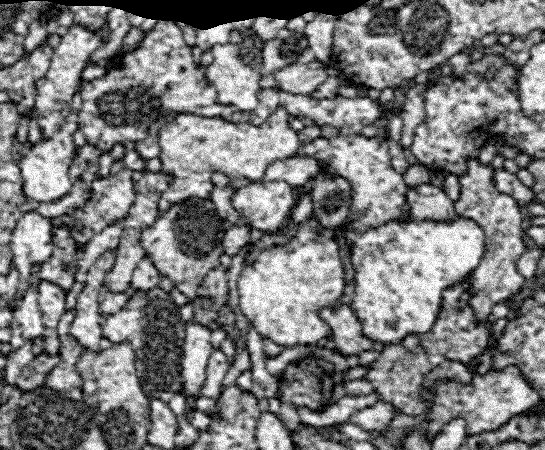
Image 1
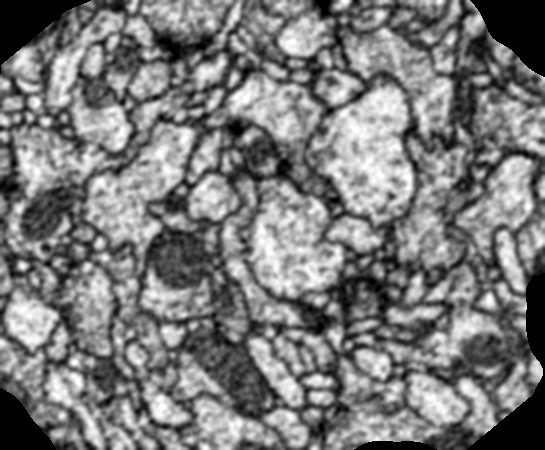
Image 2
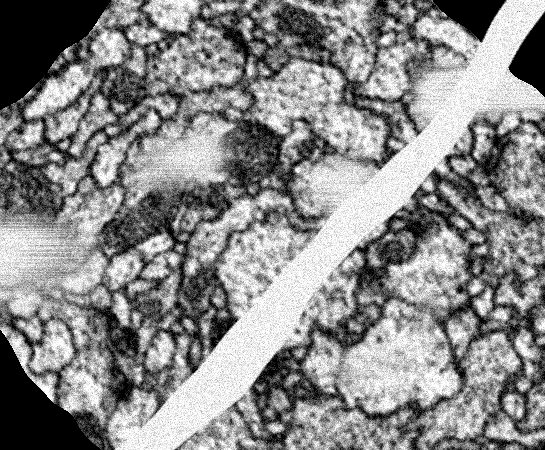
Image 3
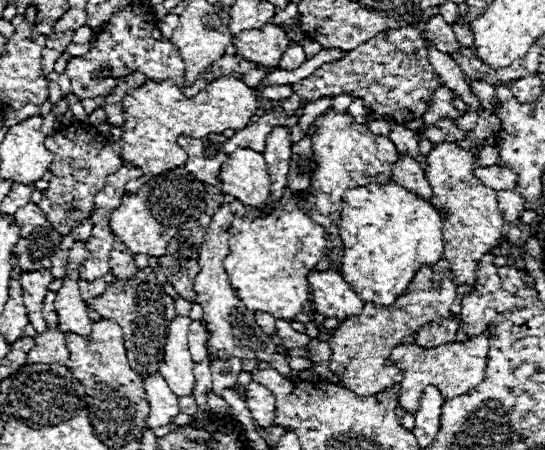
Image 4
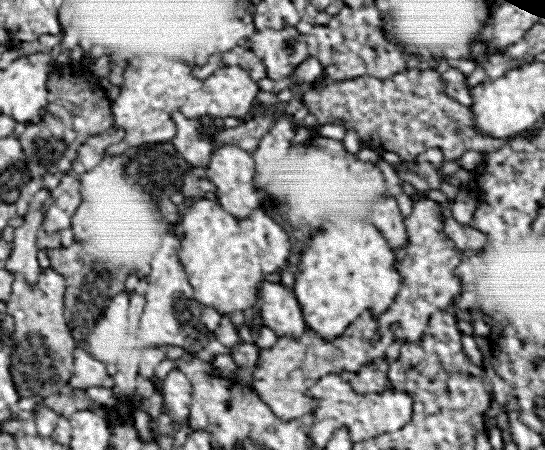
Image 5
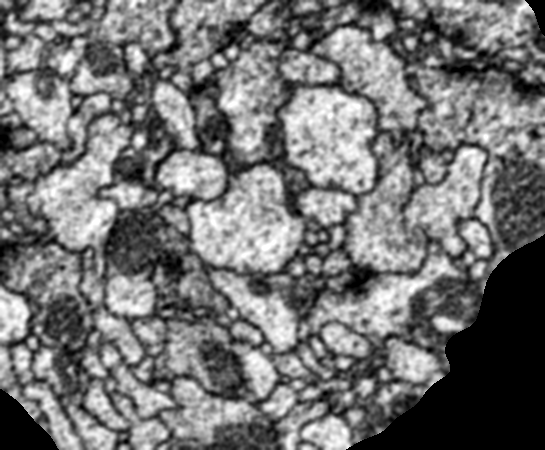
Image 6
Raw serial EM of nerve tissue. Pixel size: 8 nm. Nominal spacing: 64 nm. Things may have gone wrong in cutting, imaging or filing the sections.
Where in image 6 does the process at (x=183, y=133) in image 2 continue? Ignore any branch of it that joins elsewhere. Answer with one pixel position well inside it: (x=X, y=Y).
(x=66, y=200)

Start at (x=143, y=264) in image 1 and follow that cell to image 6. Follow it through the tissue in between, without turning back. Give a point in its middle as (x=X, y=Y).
(x=152, y=331)

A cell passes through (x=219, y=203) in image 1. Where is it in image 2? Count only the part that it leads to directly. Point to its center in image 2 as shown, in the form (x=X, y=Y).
(x=176, y=218)

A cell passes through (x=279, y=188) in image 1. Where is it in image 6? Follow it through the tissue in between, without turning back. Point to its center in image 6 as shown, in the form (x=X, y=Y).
(x=203, y=177)

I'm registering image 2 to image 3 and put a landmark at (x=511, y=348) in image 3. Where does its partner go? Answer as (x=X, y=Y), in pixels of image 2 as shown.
(x=362, y=43)

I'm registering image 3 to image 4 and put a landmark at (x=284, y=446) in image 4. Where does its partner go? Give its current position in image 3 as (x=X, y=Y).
(x=143, y=405)

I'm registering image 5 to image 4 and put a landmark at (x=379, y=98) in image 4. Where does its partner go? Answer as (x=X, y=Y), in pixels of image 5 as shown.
(x=381, y=129)

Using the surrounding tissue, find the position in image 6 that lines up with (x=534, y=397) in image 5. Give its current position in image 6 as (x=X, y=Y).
(x=528, y=32)

